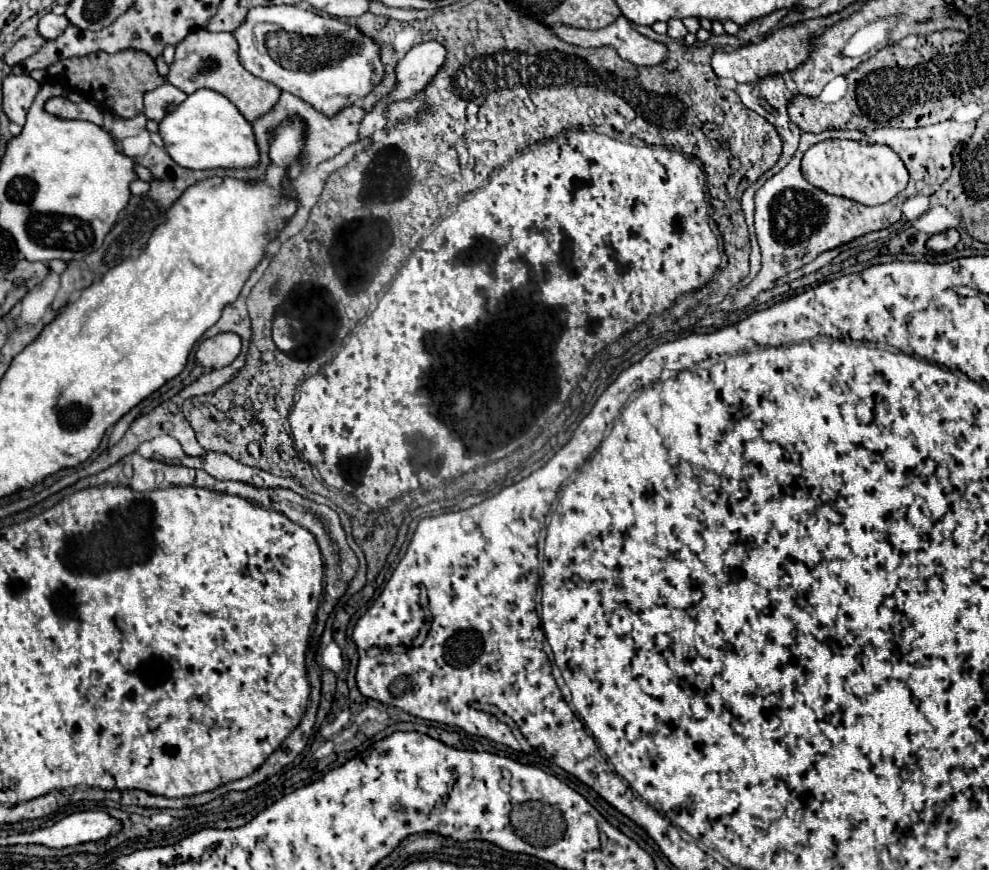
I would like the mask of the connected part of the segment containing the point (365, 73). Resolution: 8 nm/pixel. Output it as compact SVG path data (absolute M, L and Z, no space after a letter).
M267 6L267 8L251 8L245 20L233 30L233 36L239 44L239 62L255 76L273 82L277 88L287 90L301 100L309 102L315 110L325 116L333 116L335 112L351 106L359 98L371 92L375 84L383 78L383 64L379 60L379 48L371 44L371 38L359 36L355 28L345 24L339 18L321 16L309 8L301 6Z

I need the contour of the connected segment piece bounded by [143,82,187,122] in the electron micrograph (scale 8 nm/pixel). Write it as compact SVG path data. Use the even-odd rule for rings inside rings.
M163 82L159 88L155 88L151 92L145 92L143 114L149 120L159 122L167 114L167 108L173 108L175 104L181 104L185 98L187 98L185 92L181 92L179 88L175 88L169 82Z

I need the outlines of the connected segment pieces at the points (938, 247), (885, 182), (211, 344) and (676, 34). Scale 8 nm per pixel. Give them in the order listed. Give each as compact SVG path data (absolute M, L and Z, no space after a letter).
M947 230L941 234L935 234L927 240L925 248L931 252L947 252L951 248L955 248L955 244L959 242L959 232L957 230Z
M825 140L811 146L801 160L801 174L815 188L865 206L889 202L909 182L909 172L893 148L885 144L861 144L853 140Z
M221 332L199 344L197 364L205 368L223 368L231 364L241 352L241 336L235 332Z
M673 18L673 20L669 20L669 22L667 22L667 26L669 26L667 34L669 34L673 40L683 40L683 38L685 38L685 34L687 34L687 28L683 26L683 22L681 22L681 20Z

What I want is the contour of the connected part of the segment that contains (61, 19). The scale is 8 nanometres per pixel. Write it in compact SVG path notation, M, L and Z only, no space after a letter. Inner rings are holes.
M47 12L39 18L39 34L47 40L51 40L55 36L61 36L67 26L69 26L69 20L65 16L55 16L55 14Z

